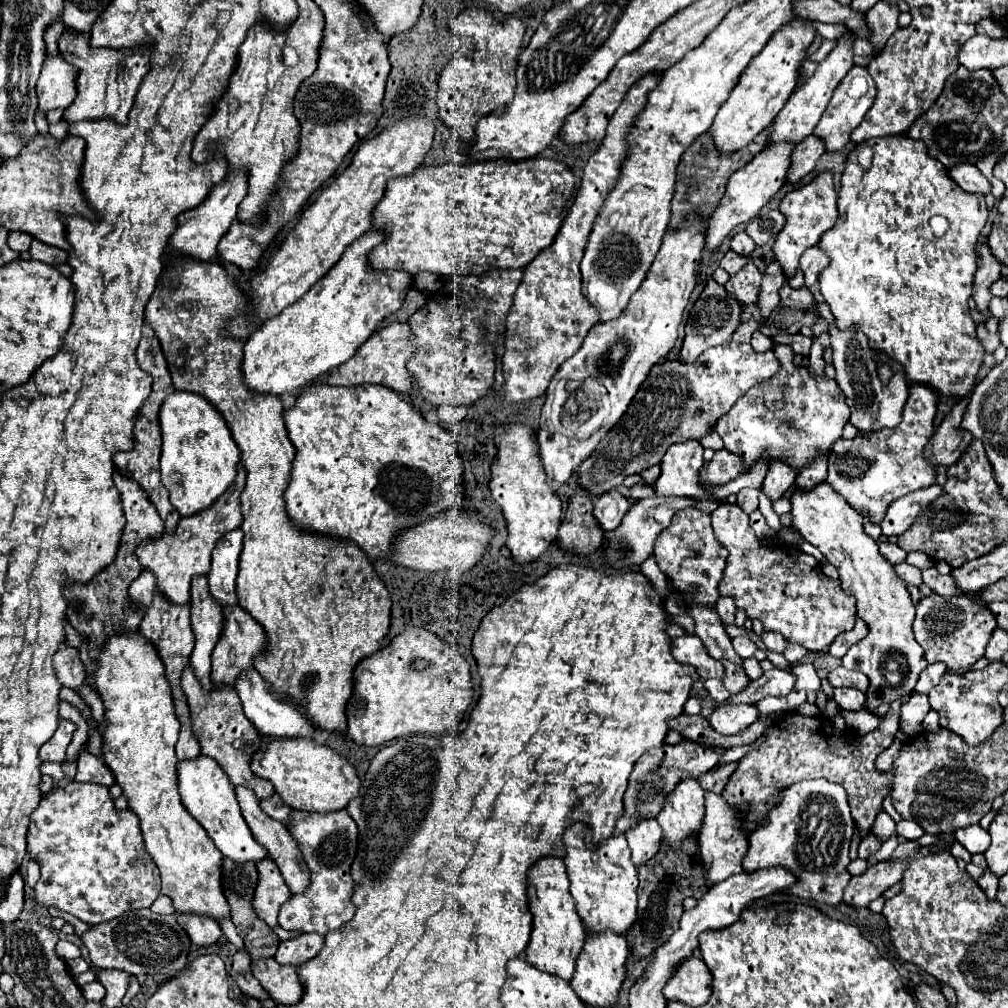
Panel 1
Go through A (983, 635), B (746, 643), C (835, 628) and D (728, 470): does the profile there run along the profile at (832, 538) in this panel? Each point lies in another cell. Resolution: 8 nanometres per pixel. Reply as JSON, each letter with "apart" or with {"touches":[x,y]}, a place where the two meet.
{"A":{"touches":[915,637]},"B":"apart","C":{"touches":[849,595]},"D":"apart"}

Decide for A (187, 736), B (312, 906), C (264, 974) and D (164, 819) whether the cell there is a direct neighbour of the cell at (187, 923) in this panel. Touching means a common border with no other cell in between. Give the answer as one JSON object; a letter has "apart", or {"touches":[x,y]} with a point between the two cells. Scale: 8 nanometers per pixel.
{"A":"apart","B":"apart","C":"apart","D":{"touches":[197,913]}}

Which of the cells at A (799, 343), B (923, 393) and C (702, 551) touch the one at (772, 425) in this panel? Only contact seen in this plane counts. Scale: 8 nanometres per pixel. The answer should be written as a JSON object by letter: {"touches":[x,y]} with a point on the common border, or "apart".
{"A":{"touches":[790,348]},"B":{"touches":[833,443]},"C":"apart"}

